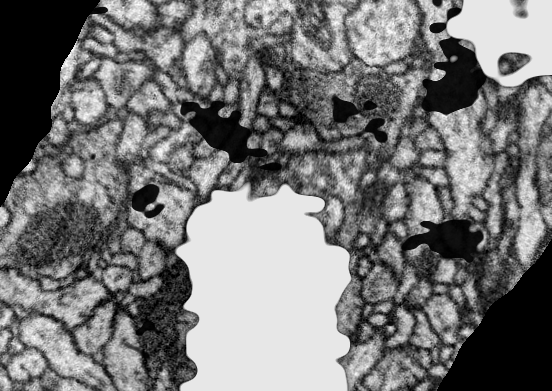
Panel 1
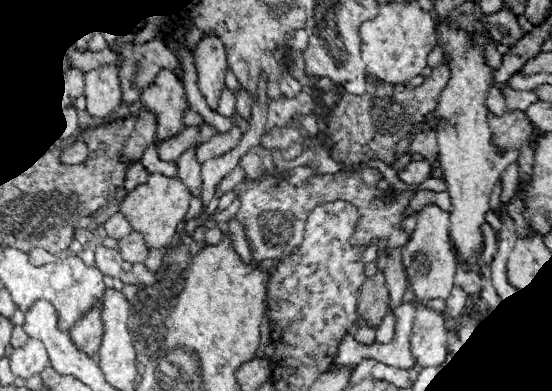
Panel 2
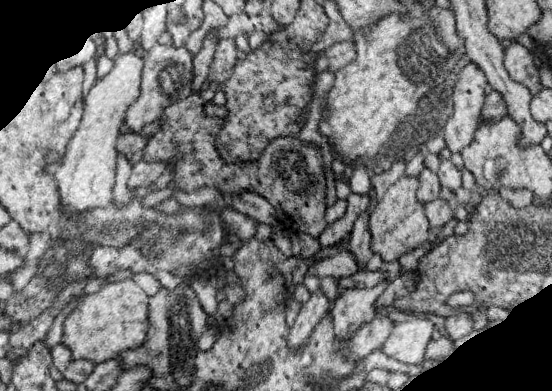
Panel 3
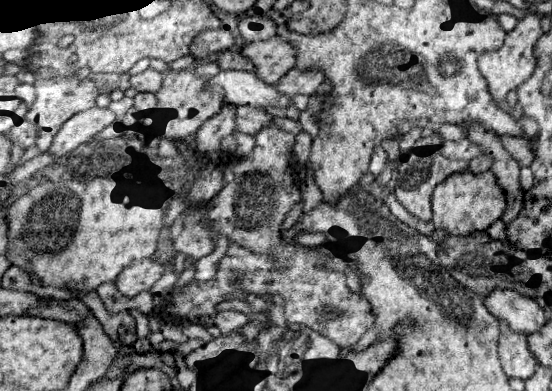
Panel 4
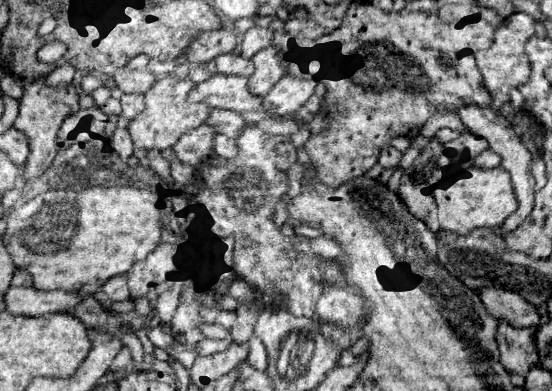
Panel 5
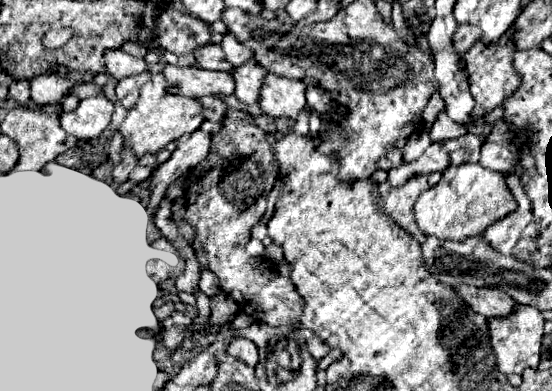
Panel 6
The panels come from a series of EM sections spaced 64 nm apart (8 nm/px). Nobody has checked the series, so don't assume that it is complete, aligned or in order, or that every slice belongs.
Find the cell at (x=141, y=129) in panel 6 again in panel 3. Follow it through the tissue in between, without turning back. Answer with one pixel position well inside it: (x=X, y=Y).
(x=397, y=224)

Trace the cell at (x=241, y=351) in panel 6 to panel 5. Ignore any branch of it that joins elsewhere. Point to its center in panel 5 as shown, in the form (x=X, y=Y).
(x=259, y=357)

